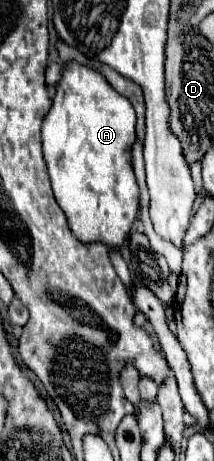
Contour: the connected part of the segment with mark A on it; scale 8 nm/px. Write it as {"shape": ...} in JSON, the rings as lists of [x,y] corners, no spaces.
{"shape":[[[71,60],[69,66],[63,66],[63,78],[61,78],[61,82],[57,86],[57,94],[53,98],[53,106],[51,106],[49,114],[43,120],[43,154],[45,154],[47,168],[49,168],[55,200],[61,206],[63,214],[67,216],[69,228],[71,228],[73,236],[79,238],[79,242],[101,242],[107,248],[121,248],[123,242],[127,240],[127,236],[131,232],[131,226],[135,222],[137,204],[139,204],[139,194],[137,194],[139,188],[137,188],[137,180],[135,180],[135,174],[133,174],[133,166],[131,166],[131,146],[133,146],[133,142],[135,142],[135,110],[133,110],[131,102],[125,96],[121,96],[115,90],[111,90],[109,84],[105,82],[105,78],[97,76],[95,70],[87,70],[87,66],[81,66],[75,60]]]}

